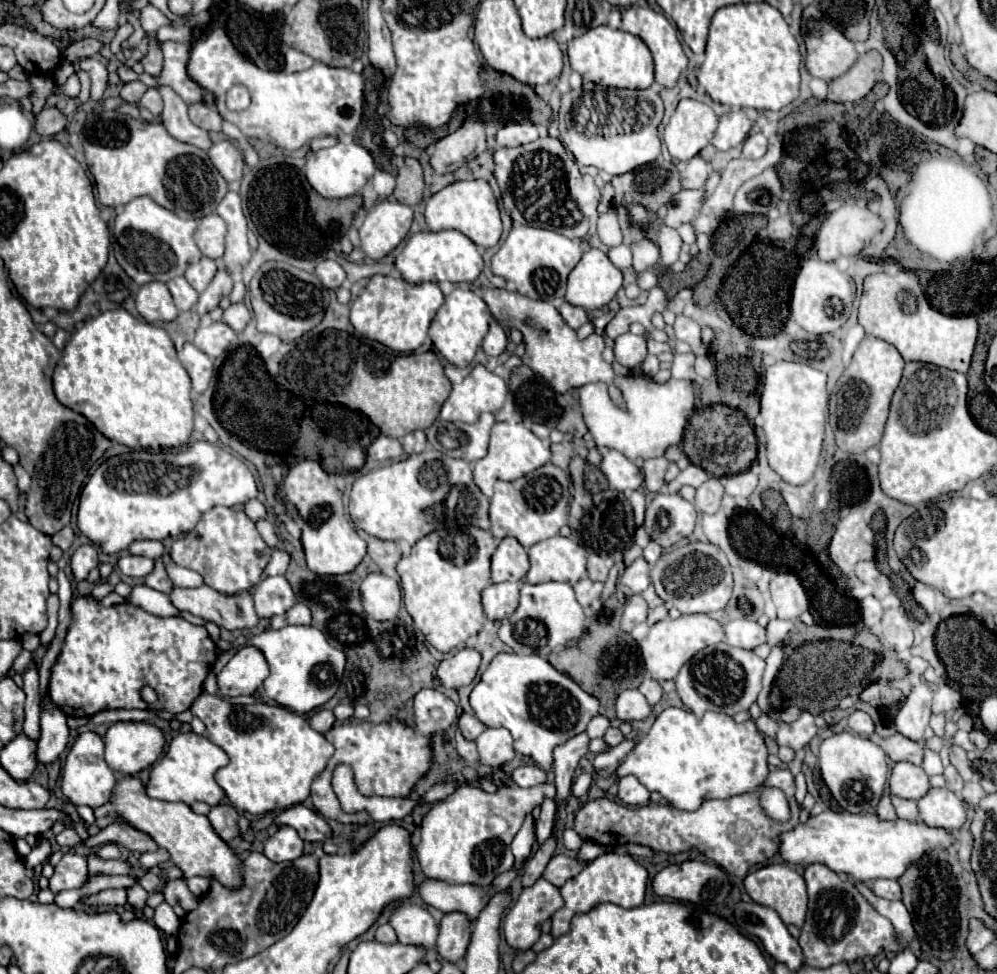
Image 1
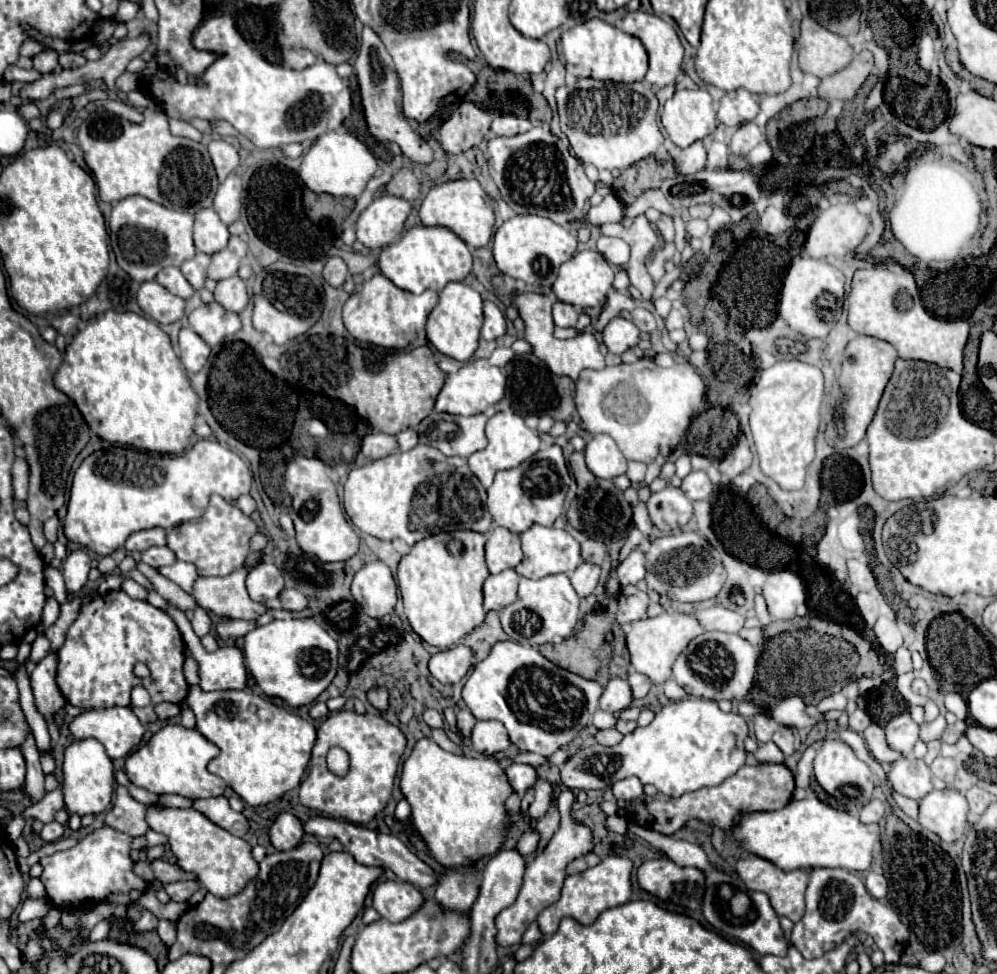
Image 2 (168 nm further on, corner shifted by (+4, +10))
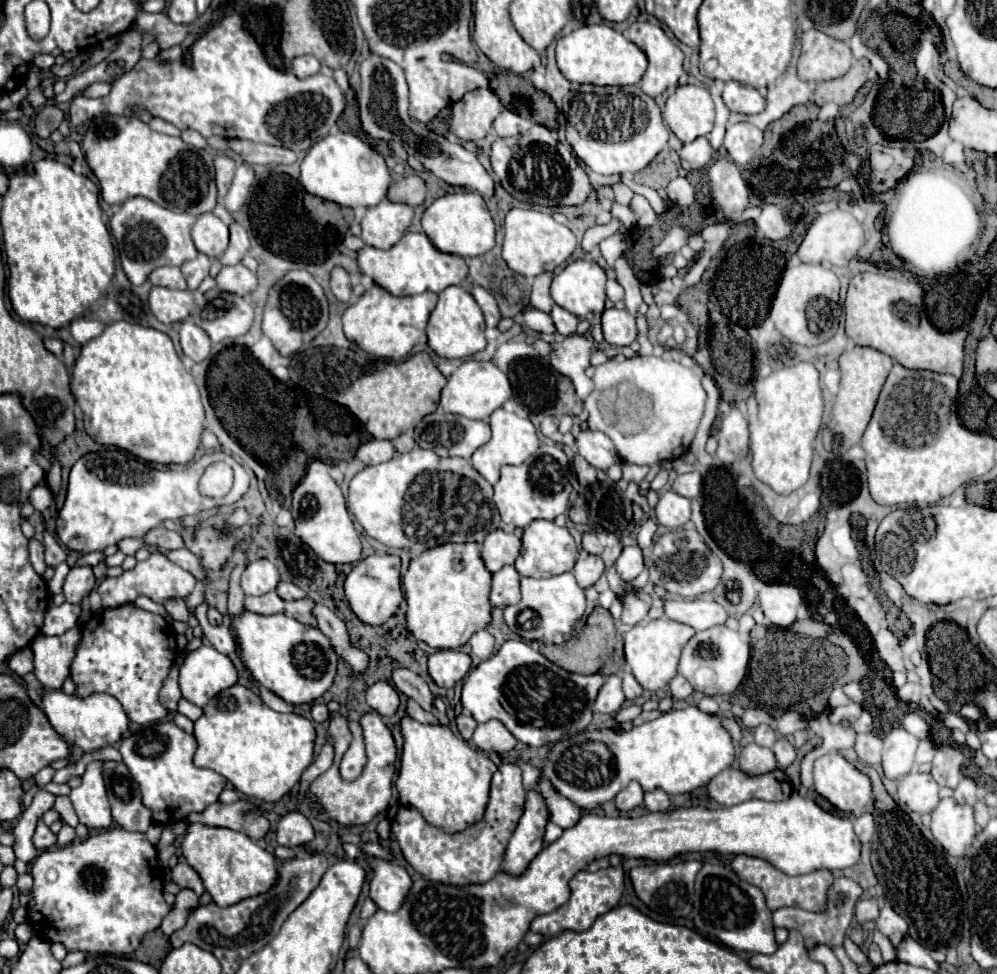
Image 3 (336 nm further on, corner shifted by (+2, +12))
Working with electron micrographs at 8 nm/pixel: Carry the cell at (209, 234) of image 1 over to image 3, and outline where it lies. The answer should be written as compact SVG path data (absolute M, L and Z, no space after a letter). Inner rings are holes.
M207 212L197 218L191 230L191 238L201 254L209 258L219 258L229 246L229 228L215 214Z

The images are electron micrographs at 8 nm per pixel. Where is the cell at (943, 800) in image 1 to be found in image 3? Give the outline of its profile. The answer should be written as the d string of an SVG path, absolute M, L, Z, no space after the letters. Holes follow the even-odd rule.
M953 798L941 800L935 812L931 812L931 832L947 854L957 858L967 856L967 848L977 834L973 808L957 804Z

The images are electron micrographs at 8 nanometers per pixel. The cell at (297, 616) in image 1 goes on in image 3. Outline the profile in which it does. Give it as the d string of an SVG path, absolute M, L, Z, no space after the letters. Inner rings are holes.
M279 582L277 594L279 594L283 600L301 600L301 598L305 598L305 592L303 592L299 586L291 584L291 582Z

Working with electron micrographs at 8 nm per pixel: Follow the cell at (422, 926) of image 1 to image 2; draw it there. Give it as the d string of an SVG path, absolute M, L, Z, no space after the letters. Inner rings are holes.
M383 882L373 892L373 908L381 914L381 918L389 922L403 922L413 916L425 898L413 884L407 882Z

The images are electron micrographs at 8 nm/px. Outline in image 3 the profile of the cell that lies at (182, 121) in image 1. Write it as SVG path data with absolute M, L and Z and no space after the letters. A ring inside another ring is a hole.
M183 130L181 140L191 144L191 146L195 146L195 148L205 148L207 146L207 140L199 132L195 132L195 130Z

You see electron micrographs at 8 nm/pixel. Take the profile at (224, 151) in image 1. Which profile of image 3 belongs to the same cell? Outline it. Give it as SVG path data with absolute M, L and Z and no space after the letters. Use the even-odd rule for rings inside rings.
M217 154L215 156L215 184L217 184L217 192L219 192L219 198L223 198L231 186L231 180L233 180L233 174L235 174L235 160L229 158L227 154Z

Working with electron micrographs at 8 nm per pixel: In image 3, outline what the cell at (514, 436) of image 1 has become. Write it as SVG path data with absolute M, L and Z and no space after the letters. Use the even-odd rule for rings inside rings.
M503 408L495 410L491 414L489 426L491 426L493 438L471 456L471 464L487 482L495 484L499 480L499 468L505 464L523 464L539 448L539 438L537 438L537 430L529 418L521 418L517 414L505 412Z

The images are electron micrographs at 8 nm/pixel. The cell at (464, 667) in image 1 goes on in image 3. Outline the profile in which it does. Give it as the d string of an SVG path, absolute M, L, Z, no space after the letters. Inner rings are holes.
M437 650L429 656L429 676L439 688L455 686L465 678L469 668L471 658L461 650Z

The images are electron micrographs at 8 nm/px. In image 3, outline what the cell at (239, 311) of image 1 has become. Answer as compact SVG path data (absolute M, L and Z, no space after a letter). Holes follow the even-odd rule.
M243 264L223 266L223 270L217 274L217 286L225 292L247 296L257 288L257 276Z

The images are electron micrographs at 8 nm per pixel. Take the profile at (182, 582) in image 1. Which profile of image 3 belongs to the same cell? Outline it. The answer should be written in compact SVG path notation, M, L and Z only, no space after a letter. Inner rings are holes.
M155 550L147 560L137 562L133 570L125 570L119 578L105 578L97 590L103 598L103 608L117 608L127 602L133 602L137 596L147 596L159 604L165 604L165 600L169 598L185 598L193 592L195 584L197 580L195 576L191 576L191 572L183 570L181 566L171 562L163 552Z

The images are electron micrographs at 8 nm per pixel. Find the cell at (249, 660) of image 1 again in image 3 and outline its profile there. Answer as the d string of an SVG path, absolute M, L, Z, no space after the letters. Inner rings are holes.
M215 648L189 652L179 670L179 686L185 700L203 708L215 694L237 682L233 662Z

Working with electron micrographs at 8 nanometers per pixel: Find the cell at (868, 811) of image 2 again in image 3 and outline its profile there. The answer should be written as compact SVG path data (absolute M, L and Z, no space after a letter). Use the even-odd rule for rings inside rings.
M863 814L863 816L855 818L855 834L861 844L867 844L871 840L873 832L875 832L875 822L873 822L871 814Z

